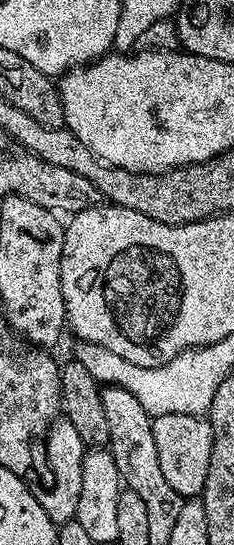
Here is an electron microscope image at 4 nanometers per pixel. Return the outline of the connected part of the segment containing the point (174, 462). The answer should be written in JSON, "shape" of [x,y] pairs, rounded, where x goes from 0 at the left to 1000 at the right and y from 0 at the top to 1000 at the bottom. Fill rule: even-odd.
{"shape":[[[765,756],[679,760],[654,767],[654,798],[662,829],[679,829],[679,859],[697,859],[714,888],[731,888],[731,895],[748,895],[778,916],[838,916],[876,895],[910,820],[910,787],[889,765]]]}

